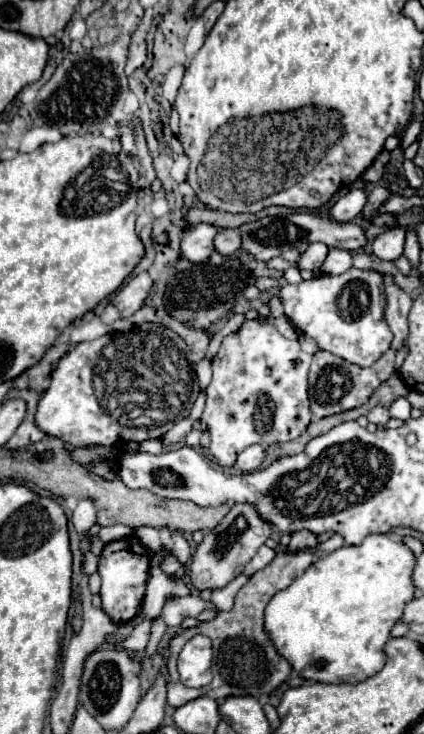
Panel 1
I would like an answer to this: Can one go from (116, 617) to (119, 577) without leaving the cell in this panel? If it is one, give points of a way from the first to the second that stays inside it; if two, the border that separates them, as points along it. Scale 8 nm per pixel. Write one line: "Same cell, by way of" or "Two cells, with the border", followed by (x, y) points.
Same cell, by way of (109, 610)

